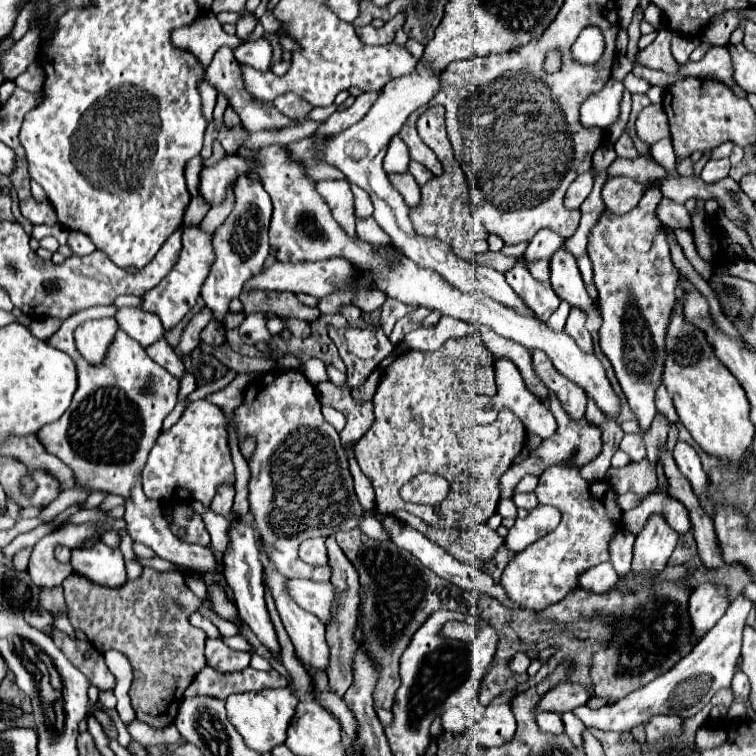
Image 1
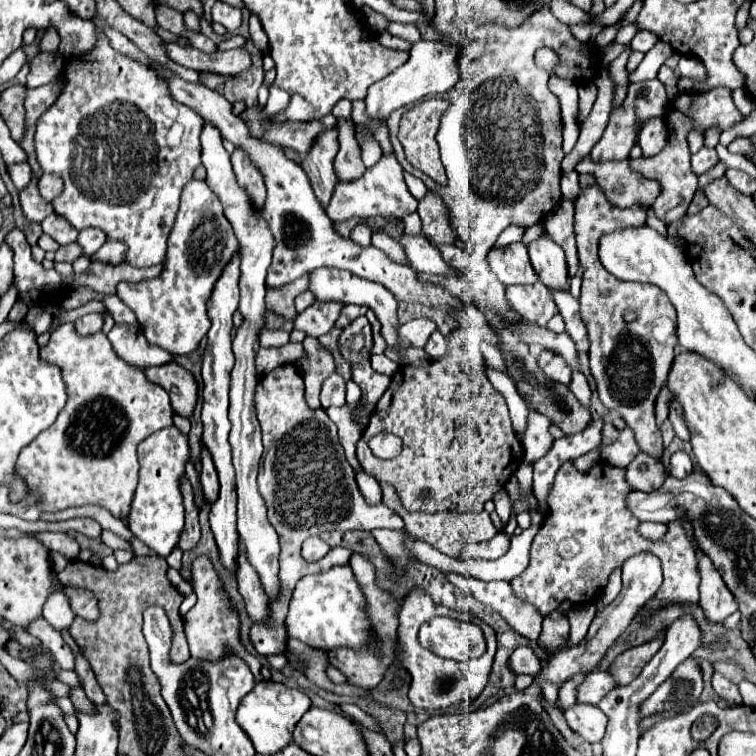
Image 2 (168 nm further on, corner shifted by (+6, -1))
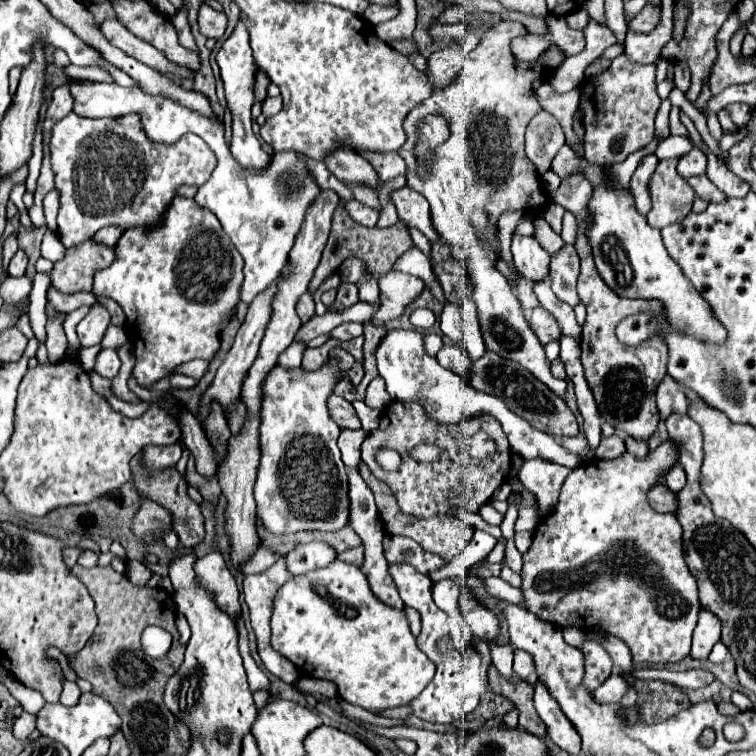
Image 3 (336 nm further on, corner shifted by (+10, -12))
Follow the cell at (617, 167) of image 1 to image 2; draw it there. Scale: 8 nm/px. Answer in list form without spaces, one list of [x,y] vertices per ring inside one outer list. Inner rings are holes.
[[[714,87],[710,91],[690,91],[690,93],[680,93],[676,95],[668,107],[666,107],[666,113],[664,113],[664,119],[666,119],[666,125],[668,125],[668,143],[666,147],[654,155],[654,157],[648,157],[648,159],[630,159],[630,169],[634,169],[636,173],[648,177],[648,179],[656,179],[660,185],[662,185],[662,193],[660,197],[656,199],[654,203],[654,213],[660,221],[664,223],[674,223],[678,221],[696,189],[698,189],[698,177],[692,173],[690,169],[690,151],[688,151],[688,133],[692,131],[698,131],[698,133],[706,133],[710,127],[718,127],[720,131],[732,127],[732,125],[738,125],[744,117],[740,115],[740,111],[734,107],[732,103],[732,97],[730,97],[730,91],[728,89],[720,89],[720,87]],[[670,205],[674,205],[674,215],[670,215]]]

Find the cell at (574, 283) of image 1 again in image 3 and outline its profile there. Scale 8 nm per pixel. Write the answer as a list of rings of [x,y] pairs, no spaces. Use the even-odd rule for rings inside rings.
[[[512,236],[512,258],[516,270],[530,282],[544,280],[550,264],[550,254],[538,244],[534,236]]]

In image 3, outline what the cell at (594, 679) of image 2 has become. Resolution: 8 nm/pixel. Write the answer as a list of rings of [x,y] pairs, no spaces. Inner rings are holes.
[[[612,674],[604,684],[592,691],[594,699],[600,703],[620,703],[622,696],[628,692],[628,682],[622,674]]]

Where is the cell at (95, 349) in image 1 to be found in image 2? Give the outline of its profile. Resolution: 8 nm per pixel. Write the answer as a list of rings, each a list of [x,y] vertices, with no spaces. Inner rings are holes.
[[[88,313],[80,319],[76,319],[76,331],[80,335],[92,335],[92,333],[98,333],[102,331],[102,315],[100,313]]]

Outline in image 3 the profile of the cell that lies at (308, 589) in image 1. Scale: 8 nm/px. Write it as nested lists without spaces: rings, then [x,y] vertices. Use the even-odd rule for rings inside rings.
[[[334,560],[324,568],[288,580],[274,598],[272,608],[272,648],[286,656],[302,674],[330,680],[338,688],[338,696],[372,714],[386,708],[410,704],[432,680],[434,664],[416,648],[404,610],[382,604],[370,590],[366,576],[354,564]]]

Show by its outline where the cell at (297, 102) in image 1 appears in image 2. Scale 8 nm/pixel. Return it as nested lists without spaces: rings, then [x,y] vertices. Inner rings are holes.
[[[270,87],[270,97],[268,97],[268,103],[266,103],[266,107],[264,107],[264,113],[268,113],[268,115],[274,115],[274,113],[280,113],[280,111],[284,111],[286,107],[288,107],[288,103],[290,103],[290,95],[286,93],[286,91],[282,91],[282,89],[278,89],[278,87]]]

